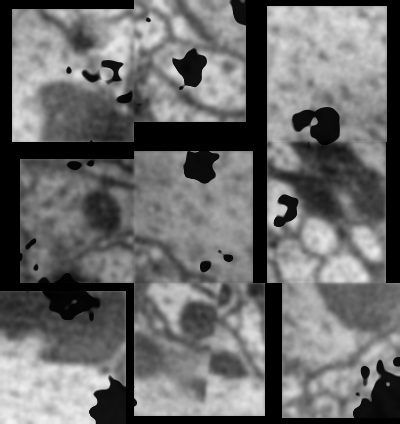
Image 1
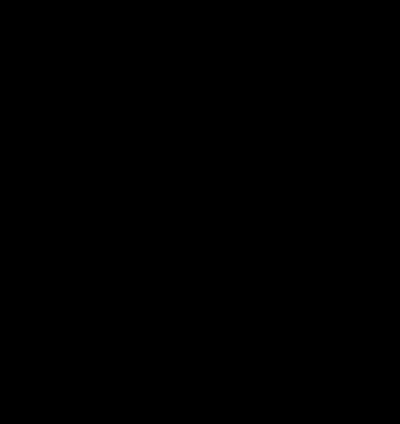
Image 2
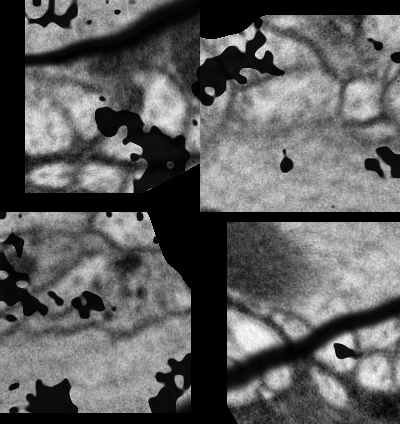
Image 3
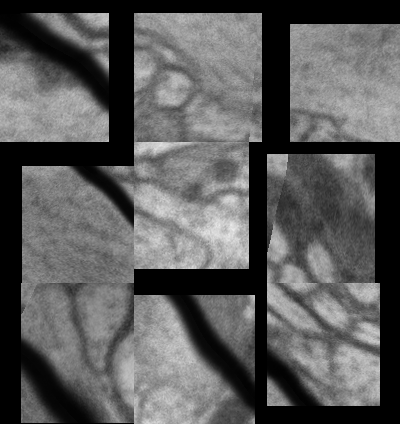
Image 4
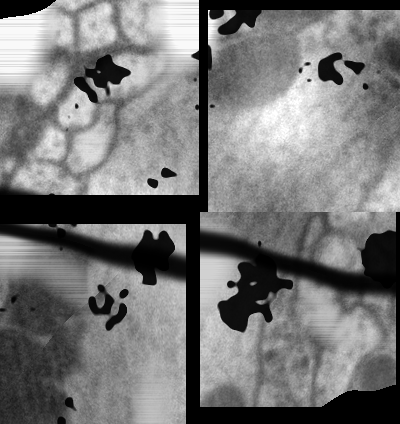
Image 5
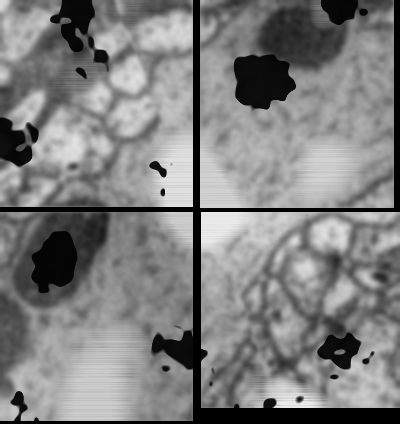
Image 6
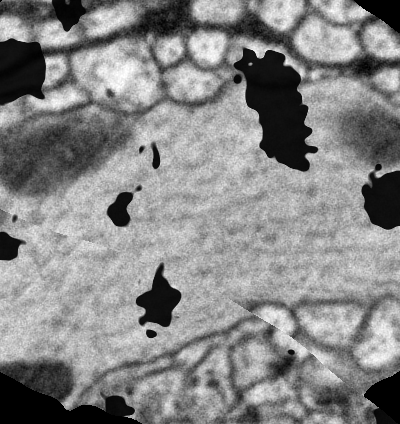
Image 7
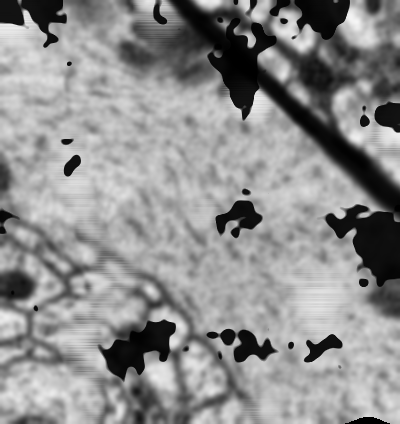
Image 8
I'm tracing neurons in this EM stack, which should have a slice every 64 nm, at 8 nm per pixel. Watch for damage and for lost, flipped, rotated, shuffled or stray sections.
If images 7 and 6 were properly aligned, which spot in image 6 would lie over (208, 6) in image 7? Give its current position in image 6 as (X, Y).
(108, 41)

